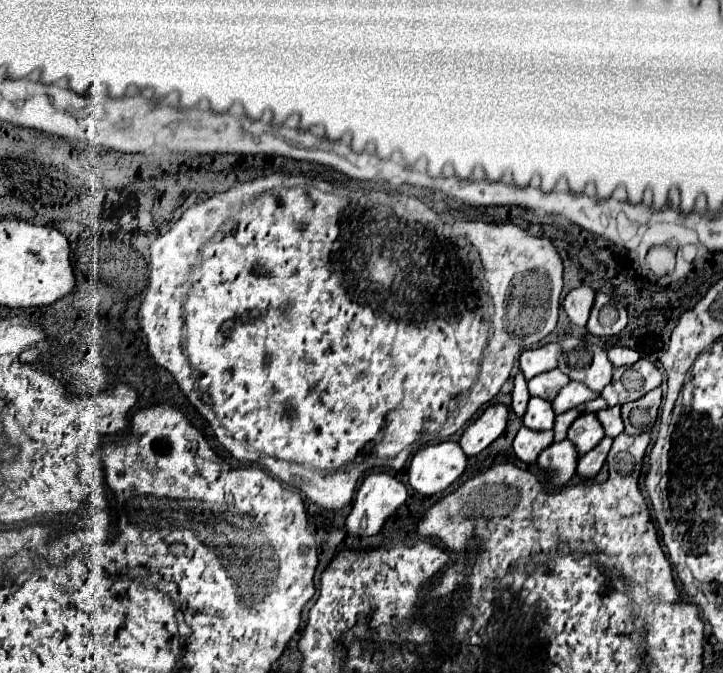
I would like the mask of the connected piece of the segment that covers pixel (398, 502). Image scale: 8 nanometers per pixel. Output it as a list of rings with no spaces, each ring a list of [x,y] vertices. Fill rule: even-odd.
[[[390,473],[368,475],[356,493],[344,529],[352,535],[376,535],[384,523],[404,505],[406,497],[406,485]]]

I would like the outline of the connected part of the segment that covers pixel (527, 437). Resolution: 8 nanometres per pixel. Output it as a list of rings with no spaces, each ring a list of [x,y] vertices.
[[[520,427],[516,439],[514,439],[514,453],[524,463],[536,463],[540,451],[544,451],[548,445],[552,445],[554,433],[552,431],[532,431],[528,427]]]

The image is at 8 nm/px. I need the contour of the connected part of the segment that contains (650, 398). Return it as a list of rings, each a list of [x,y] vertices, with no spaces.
[[[650,391],[648,395],[640,397],[638,401],[632,403],[624,403],[622,405],[622,419],[626,425],[626,435],[640,435],[646,433],[654,427],[656,417],[658,417],[658,409],[660,409],[660,401],[662,401],[662,391]]]

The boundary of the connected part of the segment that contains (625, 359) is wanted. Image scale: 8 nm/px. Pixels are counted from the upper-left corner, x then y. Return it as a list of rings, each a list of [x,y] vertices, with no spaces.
[[[610,347],[608,359],[614,367],[622,367],[622,365],[634,365],[640,359],[640,355],[628,347]]]

